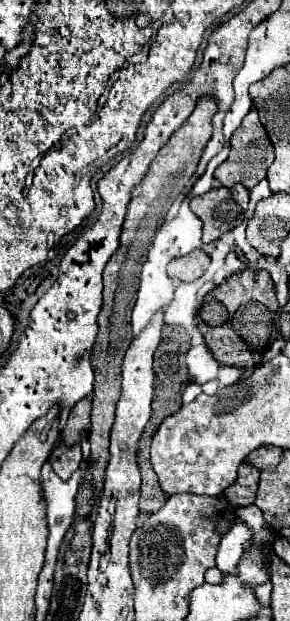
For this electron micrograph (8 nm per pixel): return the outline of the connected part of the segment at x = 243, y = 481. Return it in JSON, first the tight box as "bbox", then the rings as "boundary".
{"bbox":[223,462,260,506],"boundary":[[[244,462],[238,468],[238,478],[232,486],[228,486],[223,492],[230,506],[249,506],[253,504],[258,489],[258,478],[260,472],[258,468],[252,468],[252,464]]]}

